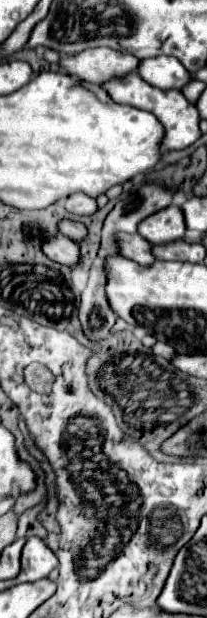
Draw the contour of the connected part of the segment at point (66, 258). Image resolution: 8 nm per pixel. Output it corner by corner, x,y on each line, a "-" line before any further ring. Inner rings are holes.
55,235
55,237
49,237
45,239
43,243
43,251
49,259
61,263
61,265
67,265
67,267
73,267
73,265
79,265
81,263
81,251
79,251
79,245
75,241
71,241
69,237
65,235

